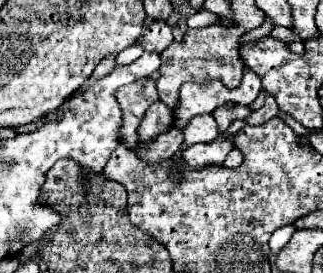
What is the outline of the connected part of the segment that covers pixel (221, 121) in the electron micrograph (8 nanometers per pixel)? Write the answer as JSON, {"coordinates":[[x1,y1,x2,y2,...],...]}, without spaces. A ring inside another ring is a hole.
{"coordinates":[[235,104,235,106,219,106,219,108,213,110,213,118,217,122,219,134,225,134,225,130,231,126,231,122,243,120,249,114,251,114,249,108,247,106,239,106,239,104]]}

